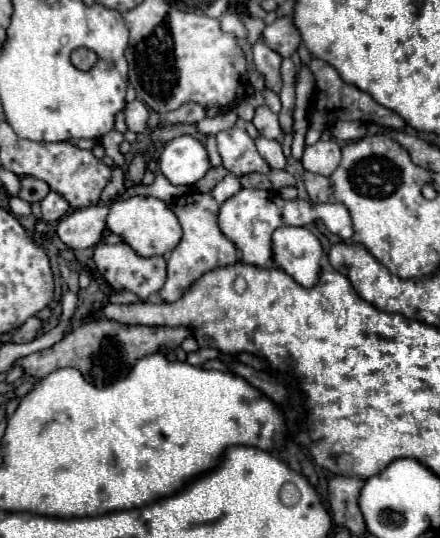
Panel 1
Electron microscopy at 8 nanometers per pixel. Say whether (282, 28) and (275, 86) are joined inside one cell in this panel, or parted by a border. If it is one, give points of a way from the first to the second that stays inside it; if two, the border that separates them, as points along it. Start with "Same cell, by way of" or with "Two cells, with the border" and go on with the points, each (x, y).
Two cells, with the border (261, 37), (262, 40), (266, 43), (266, 46), (268, 46), (268, 48), (271, 48), (274, 52), (280, 54), (280, 56), (283, 59)

